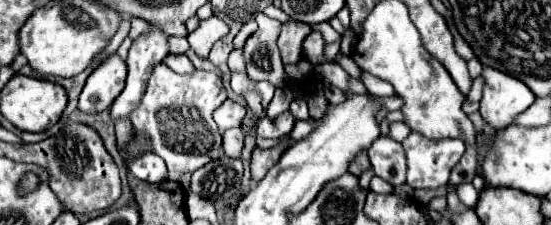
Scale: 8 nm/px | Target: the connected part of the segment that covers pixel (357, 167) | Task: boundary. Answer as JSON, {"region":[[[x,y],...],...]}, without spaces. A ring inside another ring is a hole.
{"region":[[[363,150],[363,152],[357,152],[357,156],[351,160],[351,164],[349,164],[349,172],[351,174],[355,174],[355,176],[359,176],[363,170],[367,170],[371,164],[369,164],[369,156],[367,156],[367,150]]]}

